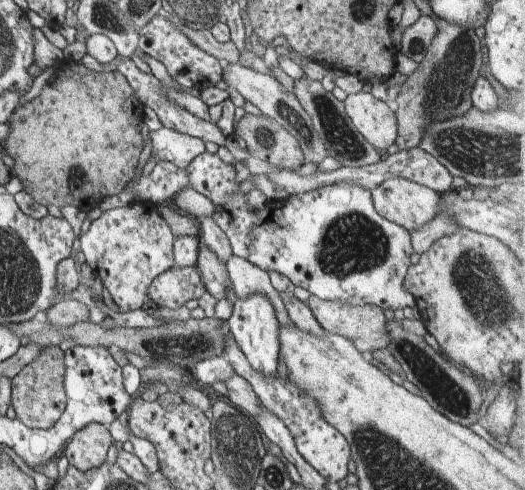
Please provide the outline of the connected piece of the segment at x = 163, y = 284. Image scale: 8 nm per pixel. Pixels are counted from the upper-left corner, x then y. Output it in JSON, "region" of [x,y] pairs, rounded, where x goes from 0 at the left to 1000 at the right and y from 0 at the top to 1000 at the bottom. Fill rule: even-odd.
{"region":[[[331,543],[290,571],[280,608],[305,629],[335,633],[358,612],[385,608],[385,600],[392,600],[392,584],[375,543]]]}

